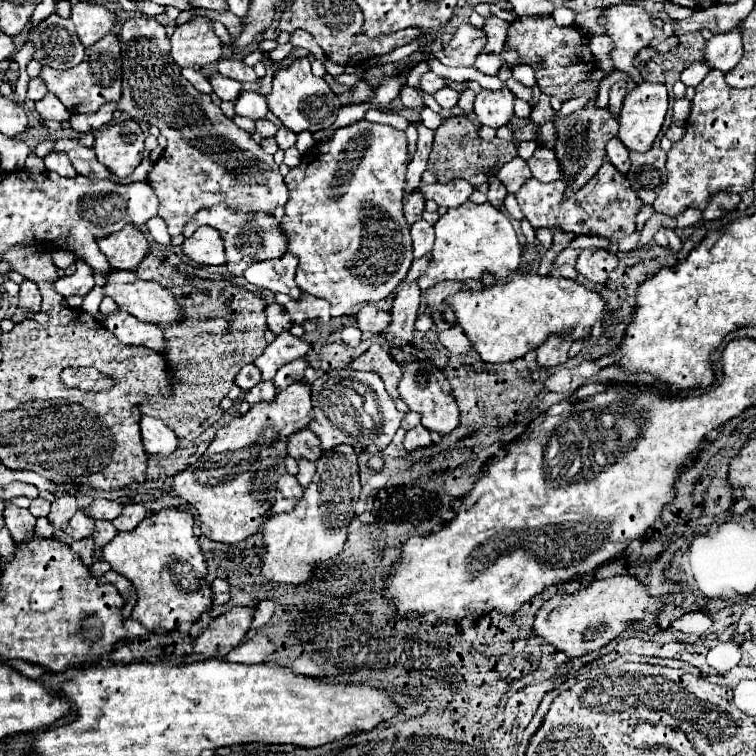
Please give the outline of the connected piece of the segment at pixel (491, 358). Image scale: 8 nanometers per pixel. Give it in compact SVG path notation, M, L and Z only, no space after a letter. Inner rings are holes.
M521 270L511 272L507 280L499 280L491 288L481 292L457 292L445 302L453 308L457 324L473 342L475 352L489 364L523 358L527 352L539 348L551 334L585 340L591 336L595 322L603 322L607 314L607 302L575 280Z

